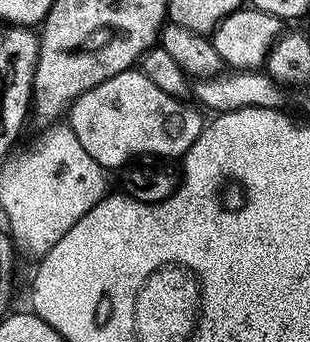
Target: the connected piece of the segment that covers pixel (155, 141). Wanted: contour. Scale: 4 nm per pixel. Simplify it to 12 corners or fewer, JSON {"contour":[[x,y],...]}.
{"contour":[[132,67],[71,102],[69,126],[107,171],[179,159],[205,124]]}

